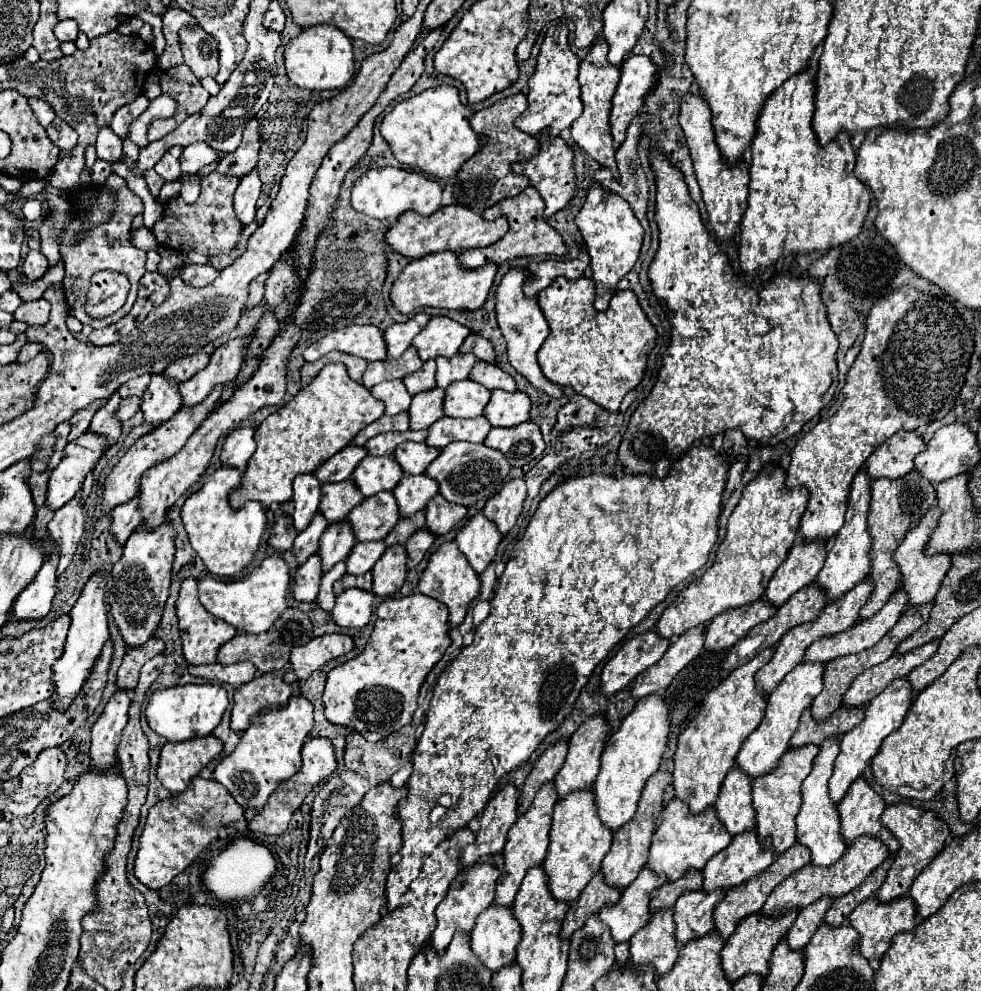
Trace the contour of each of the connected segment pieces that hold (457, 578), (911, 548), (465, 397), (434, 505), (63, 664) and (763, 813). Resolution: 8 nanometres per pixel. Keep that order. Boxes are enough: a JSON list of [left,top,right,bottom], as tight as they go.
[[417,541,479,625],[893,505,951,607],[445,379,491,417],[425,495,467,535],[53,571,109,709],[753,745,819,855]]

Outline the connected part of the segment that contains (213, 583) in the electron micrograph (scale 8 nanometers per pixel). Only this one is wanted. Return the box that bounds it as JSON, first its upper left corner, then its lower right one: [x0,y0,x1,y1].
[199,555,289,633]

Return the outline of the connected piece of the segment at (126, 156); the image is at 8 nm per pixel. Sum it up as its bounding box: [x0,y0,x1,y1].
[121,141,139,167]

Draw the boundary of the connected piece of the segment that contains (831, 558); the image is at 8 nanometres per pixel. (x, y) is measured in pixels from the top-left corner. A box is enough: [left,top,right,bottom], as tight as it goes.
[817,471,871,603]

